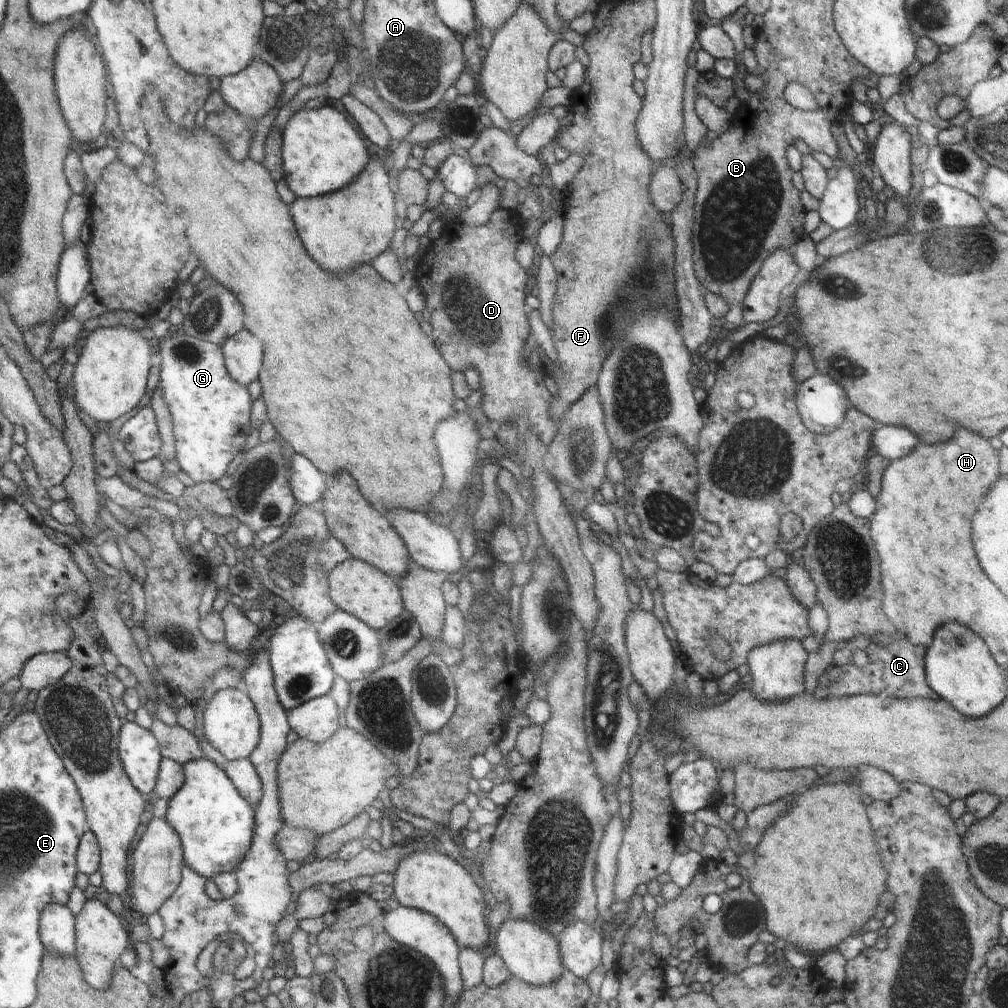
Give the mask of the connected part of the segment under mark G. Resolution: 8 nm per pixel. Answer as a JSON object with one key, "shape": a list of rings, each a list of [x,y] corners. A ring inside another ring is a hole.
{"shape":[[[180,330],[161,340],[159,389],[169,404],[175,434],[175,456],[181,470],[195,483],[216,483],[228,470],[228,464],[242,450],[250,432],[250,396],[243,384],[237,383],[227,370],[223,349],[205,339],[189,337]]]}

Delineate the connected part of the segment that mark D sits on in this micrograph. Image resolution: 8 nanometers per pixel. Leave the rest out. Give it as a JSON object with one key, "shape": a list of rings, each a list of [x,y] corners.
{"shape":[[[496,208],[485,224],[469,226],[459,220],[452,220],[446,225],[435,245],[417,262],[414,274],[417,284],[426,299],[426,310],[430,312],[432,342],[439,346],[439,353],[450,363],[453,369],[468,370],[475,367],[481,378],[482,402],[479,410],[488,420],[496,420],[502,425],[515,420],[517,428],[527,427],[534,431],[545,445],[558,432],[558,421],[551,418],[550,392],[542,376],[544,372],[530,372],[524,368],[520,351],[528,336],[528,318],[524,312],[526,296],[526,272],[514,260],[518,246],[518,232],[521,220],[518,212]]]}

